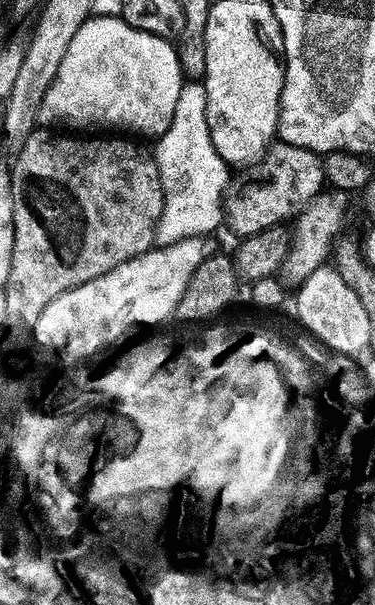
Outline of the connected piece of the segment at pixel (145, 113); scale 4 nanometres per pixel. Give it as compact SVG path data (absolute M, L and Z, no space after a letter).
M91 16L80 28L80 32L76 33L76 38L68 48L68 54L60 65L60 70L55 80L52 81L52 86L48 88L47 95L44 96L43 103L40 104L37 125L42 128L61 128L66 132L125 132L130 136L143 134L146 138L157 140L168 132L168 128L172 128L172 120L176 116L176 104L180 104L180 92L183 85L182 61L178 59L178 51L173 41L160 36L152 36L148 32L140 32L123 22L121 17Z

